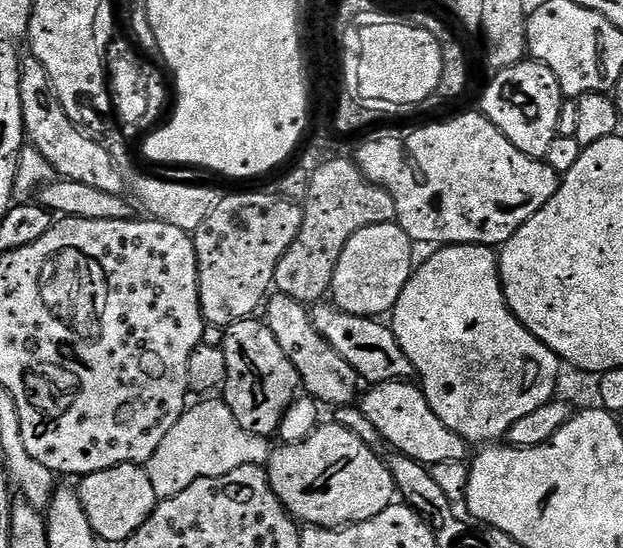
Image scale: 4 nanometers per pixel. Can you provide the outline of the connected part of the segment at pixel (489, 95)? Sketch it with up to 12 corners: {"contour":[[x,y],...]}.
{"contour":[[524,60],[492,75],[480,113],[519,152],[558,138],[555,72]]}

